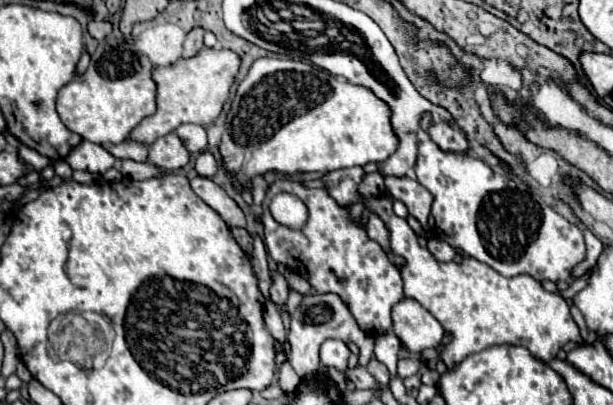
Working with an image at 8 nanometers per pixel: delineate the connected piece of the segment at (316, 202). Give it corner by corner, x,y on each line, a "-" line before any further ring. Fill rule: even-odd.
275,181
263,201
261,219
265,227
265,245
275,263
283,263
297,271
317,289
317,293
337,293
349,305
359,327
369,335
391,331
391,307
403,299
399,269
389,261
387,253
367,237
367,231
359,221
349,221
349,209
339,207
325,189
307,189
299,181
-
281,191
297,195
307,205
309,221
301,231
273,221
269,203

